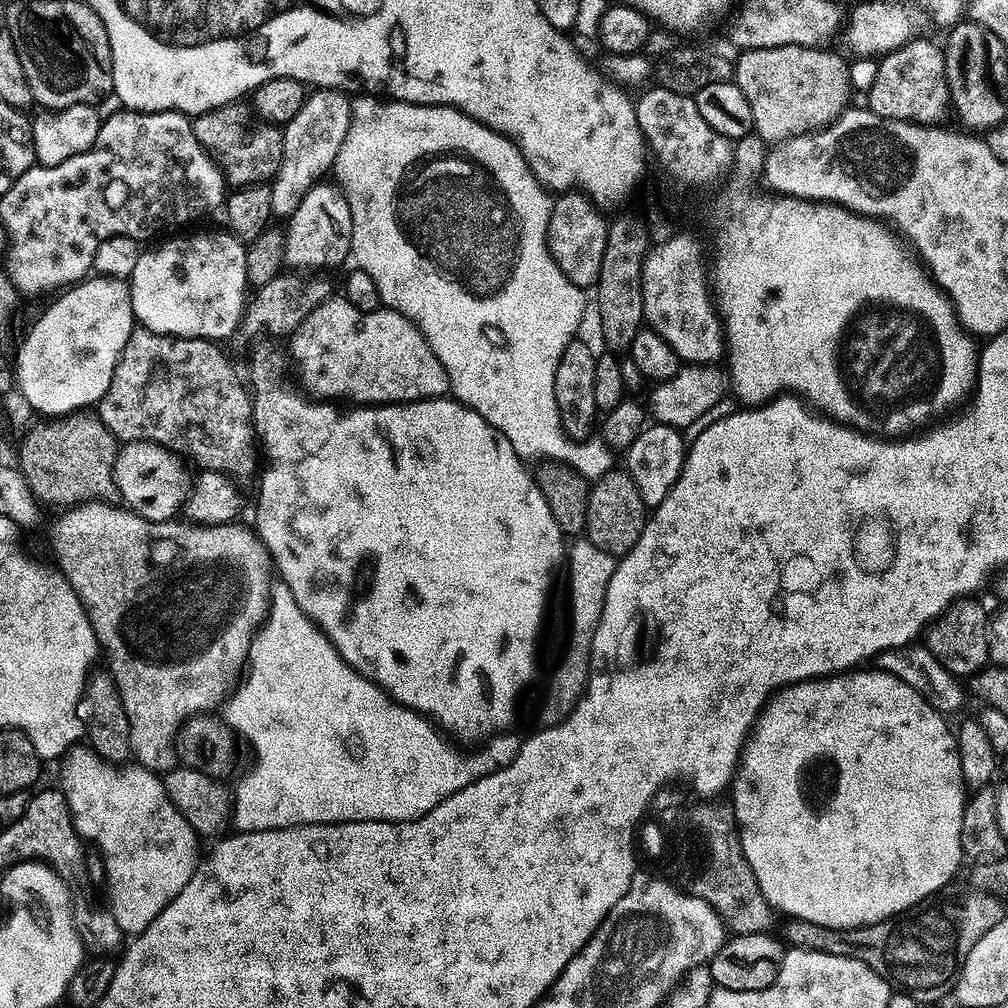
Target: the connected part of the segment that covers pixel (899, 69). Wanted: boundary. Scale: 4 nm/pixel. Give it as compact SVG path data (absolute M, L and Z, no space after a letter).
M917 38L908 44L902 45L888 53L879 61L876 68L876 77L868 88L868 111L878 114L882 118L894 118L895 120L911 120L914 124L926 124L936 126L941 123L944 115L949 115L950 101L948 99L948 83L944 74L944 49L939 43L932 40Z

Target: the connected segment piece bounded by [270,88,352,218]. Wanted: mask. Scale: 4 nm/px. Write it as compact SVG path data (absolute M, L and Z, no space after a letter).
M322 88L305 99L302 110L294 114L290 123L283 125L284 145L282 146L282 166L270 181L272 189L272 210L277 217L288 218L294 210L298 210L298 202L306 198L313 184L321 179L324 171L331 169L336 162L336 155L352 125L352 100L345 93L334 88Z

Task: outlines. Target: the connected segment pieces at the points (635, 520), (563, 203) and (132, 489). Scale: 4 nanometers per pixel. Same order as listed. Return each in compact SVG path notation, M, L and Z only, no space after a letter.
M627 470L607 472L589 487L586 538L594 546L598 546L598 550L617 558L625 556L634 546L634 542L638 542L645 519L646 509L642 502L642 494L638 494L638 486L634 486L634 478L630 478Z
M569 190L557 195L552 202L552 221L548 227L548 247L552 250L562 274L574 286L591 289L598 282L602 270L602 254L606 254L609 221L601 209L583 191Z
M135 440L123 445L116 453L114 462L114 478L116 488L120 492L120 500L131 511L138 513L150 522L171 520L181 511L188 497L190 487L190 472L184 469L185 461L175 453L157 444Z

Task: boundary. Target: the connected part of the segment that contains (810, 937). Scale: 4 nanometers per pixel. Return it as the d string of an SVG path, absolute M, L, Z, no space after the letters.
M975 886L957 887L957 892L944 890L927 899L919 905L911 914L901 915L899 918L883 920L877 924L867 924L861 928L827 928L818 926L814 922L805 920L793 920L788 922L786 928L787 943L798 948L810 948L828 954L838 954L846 958L854 958L870 970L874 970L884 980L892 985L893 989L910 994L910 998L919 1000L921 1005L943 1001L943 996L953 991L956 982L963 970L967 955L974 949L975 943L991 927L1006 915L1001 897L991 892L984 892Z

